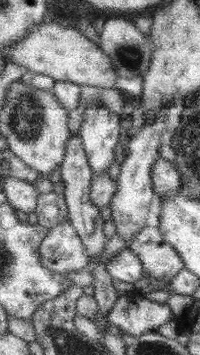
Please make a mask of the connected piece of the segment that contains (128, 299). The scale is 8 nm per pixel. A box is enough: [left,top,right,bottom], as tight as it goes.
[108,293,173,335]

